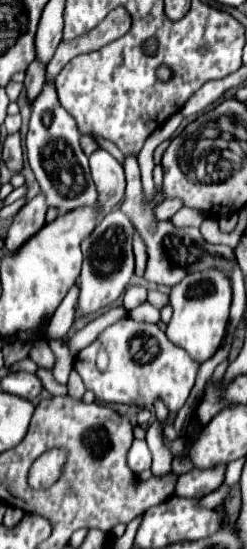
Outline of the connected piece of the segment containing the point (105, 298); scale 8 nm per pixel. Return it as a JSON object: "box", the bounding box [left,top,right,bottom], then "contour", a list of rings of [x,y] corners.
{"box":[75,209,135,317],"contour":[[[119,209],[105,215],[97,223],[97,227],[91,231],[91,235],[87,239],[83,239],[83,243],[81,243],[83,269],[77,279],[79,299],[77,299],[77,307],[75,307],[75,317],[85,317],[89,313],[99,311],[101,307],[111,305],[125,291],[125,287],[129,285],[133,271],[135,271],[131,239],[133,239],[133,225],[127,219],[127,215],[121,213]]]}

